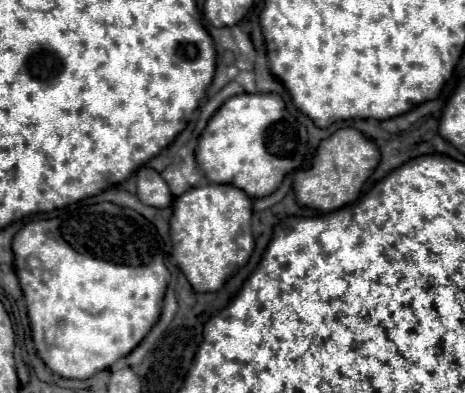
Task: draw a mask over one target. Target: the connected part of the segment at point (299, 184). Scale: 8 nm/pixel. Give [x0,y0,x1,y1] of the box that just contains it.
[294,128,380,212]

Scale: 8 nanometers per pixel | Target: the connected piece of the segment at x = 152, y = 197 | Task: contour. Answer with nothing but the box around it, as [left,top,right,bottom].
[136,166,172,208]

